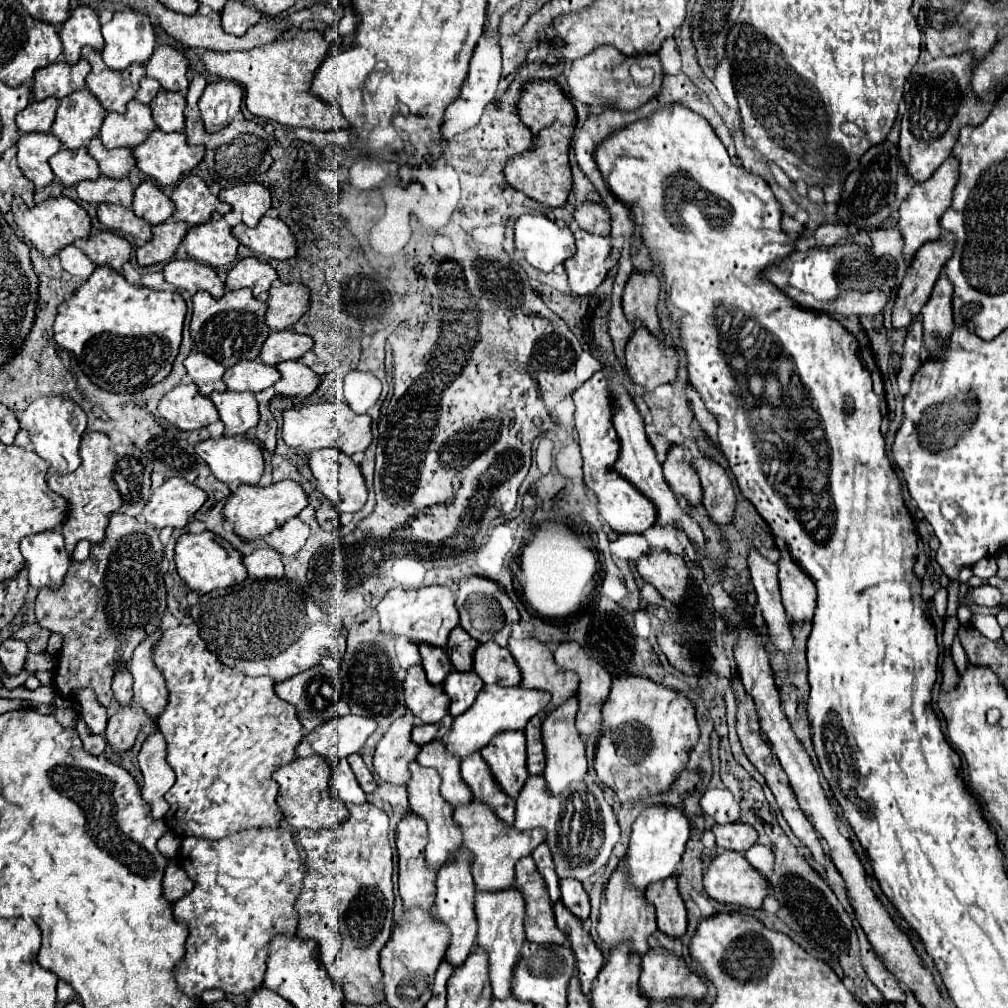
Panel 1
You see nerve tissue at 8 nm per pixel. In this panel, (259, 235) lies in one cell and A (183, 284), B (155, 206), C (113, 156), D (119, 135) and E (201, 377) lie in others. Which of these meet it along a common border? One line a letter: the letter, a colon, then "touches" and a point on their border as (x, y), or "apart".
A: apart
B: apart
C: apart
D: apart
E: apart

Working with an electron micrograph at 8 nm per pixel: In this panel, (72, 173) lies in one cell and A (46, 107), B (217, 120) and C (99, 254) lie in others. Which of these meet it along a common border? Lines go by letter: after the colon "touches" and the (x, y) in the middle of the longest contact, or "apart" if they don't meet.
A: apart
B: apart
C: apart

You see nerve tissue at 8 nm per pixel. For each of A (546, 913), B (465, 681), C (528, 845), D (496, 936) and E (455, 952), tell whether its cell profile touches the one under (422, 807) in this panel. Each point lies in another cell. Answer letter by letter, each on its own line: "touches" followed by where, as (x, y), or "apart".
A: apart
B: apart
C: touches (456, 827)
D: apart
E: touches (450, 861)

